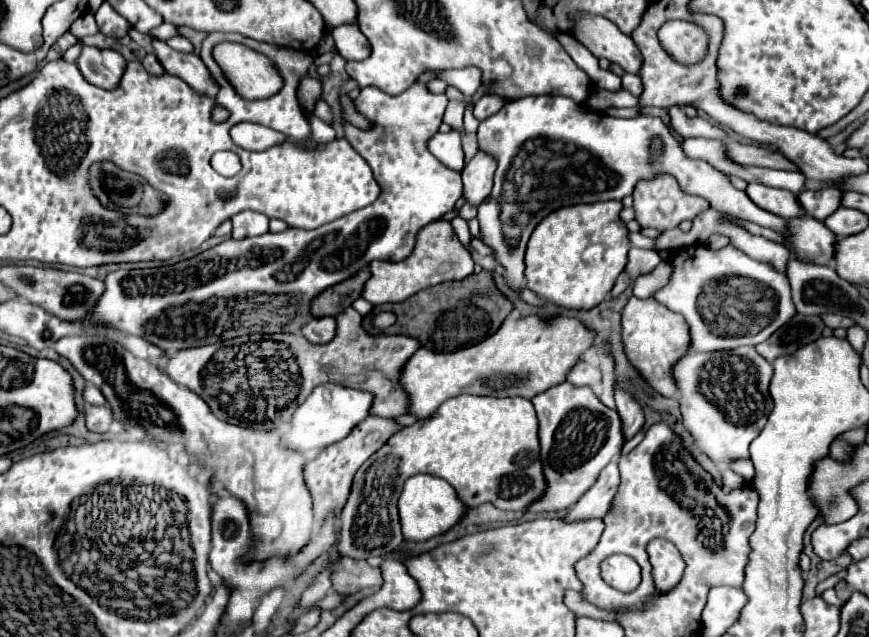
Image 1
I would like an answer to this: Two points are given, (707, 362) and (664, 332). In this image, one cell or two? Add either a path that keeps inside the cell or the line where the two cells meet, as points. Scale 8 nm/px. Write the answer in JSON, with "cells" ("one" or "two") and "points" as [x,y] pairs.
{"cells":"two","points":[[677,399],[678,389],[677,386],[674,386],[672,378],[670,378],[670,368],[689,351]]}

